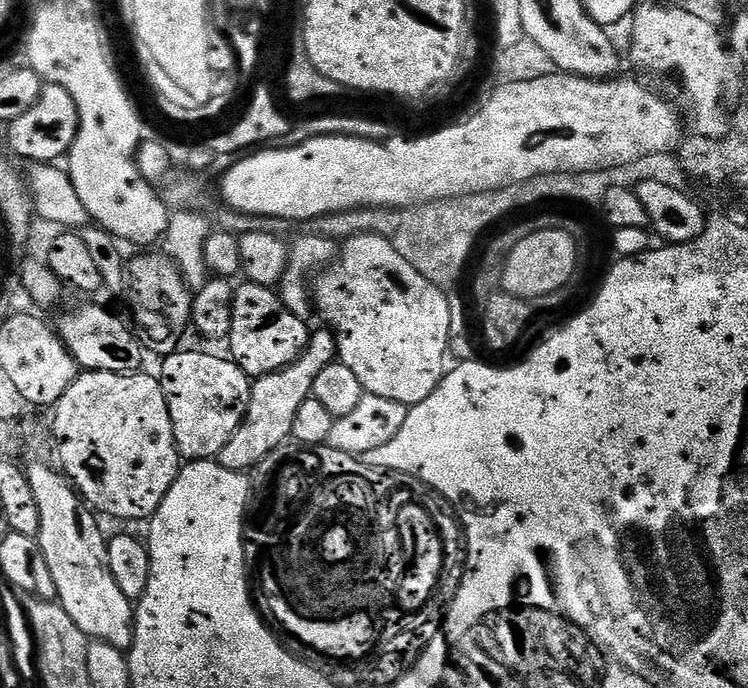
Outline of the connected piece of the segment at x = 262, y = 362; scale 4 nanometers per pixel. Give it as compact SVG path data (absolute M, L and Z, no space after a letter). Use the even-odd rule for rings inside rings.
M244 282L244 285L236 288L236 297L232 303L232 321L227 338L230 359L249 378L282 370L304 352L310 339L308 327L306 321L284 305L284 299L275 287Z

